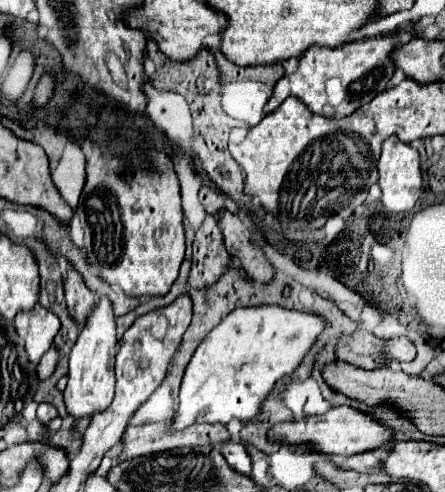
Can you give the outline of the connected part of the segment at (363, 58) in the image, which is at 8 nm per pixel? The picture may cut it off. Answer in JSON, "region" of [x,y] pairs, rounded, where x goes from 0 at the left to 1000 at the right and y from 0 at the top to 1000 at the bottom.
{"region":[[[874,67],[856,75],[825,75],[811,83],[789,83],[766,96],[739,100],[739,96],[699,96],[672,116],[667,144],[654,152],[636,152],[627,169],[613,181],[609,201],[596,213],[596,230],[618,226],[645,197],[676,201],[703,230],[726,234],[726,222],[735,213],[730,197],[730,165],[739,157],[766,157],[771,177],[780,181],[780,201],[753,217],[753,230],[744,238],[780,238],[793,226],[802,226],[811,213],[829,209],[847,189],[861,189],[870,181],[874,161],[888,148],[888,128],[879,120],[883,100],[897,91],[897,67]]]}

